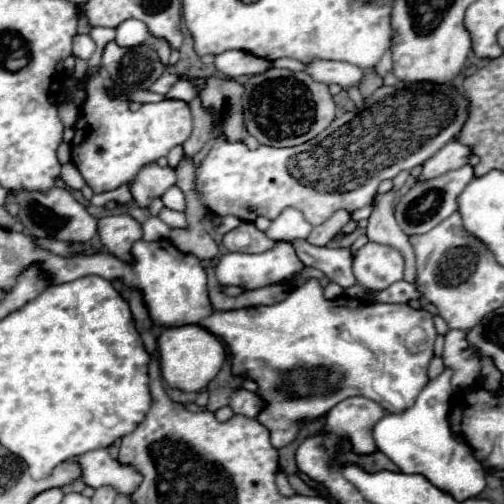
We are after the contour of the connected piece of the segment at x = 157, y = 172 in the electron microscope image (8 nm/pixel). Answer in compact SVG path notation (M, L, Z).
M156 162L144 166L134 182L130 184L130 192L140 208L148 208L154 198L160 198L168 188L176 184L174 168L160 168Z

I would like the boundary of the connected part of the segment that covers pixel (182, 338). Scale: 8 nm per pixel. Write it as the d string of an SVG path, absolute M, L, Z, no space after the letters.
M194 324L166 328L158 338L158 350L160 350L162 378L166 378L166 384L170 388L184 392L200 392L202 388L206 388L210 380L214 380L214 376L220 372L226 360L226 350L222 342L202 326Z

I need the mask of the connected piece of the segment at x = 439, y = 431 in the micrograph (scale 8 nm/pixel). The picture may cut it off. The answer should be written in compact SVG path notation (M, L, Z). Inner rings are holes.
M446 368L438 378L430 380L426 388L418 394L414 406L402 414L386 414L374 428L374 442L380 452L384 452L404 474L420 474L432 486L450 494L454 500L464 502L478 498L486 488L486 472L482 464L472 456L472 450L458 442L448 428L450 402L454 390L450 386L452 370Z

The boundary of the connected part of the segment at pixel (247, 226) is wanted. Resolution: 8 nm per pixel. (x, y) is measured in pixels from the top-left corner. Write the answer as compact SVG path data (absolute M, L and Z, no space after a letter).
M242 222L238 228L224 234L222 244L230 252L266 252L276 246L276 242L268 238L264 232L256 230L252 222Z

